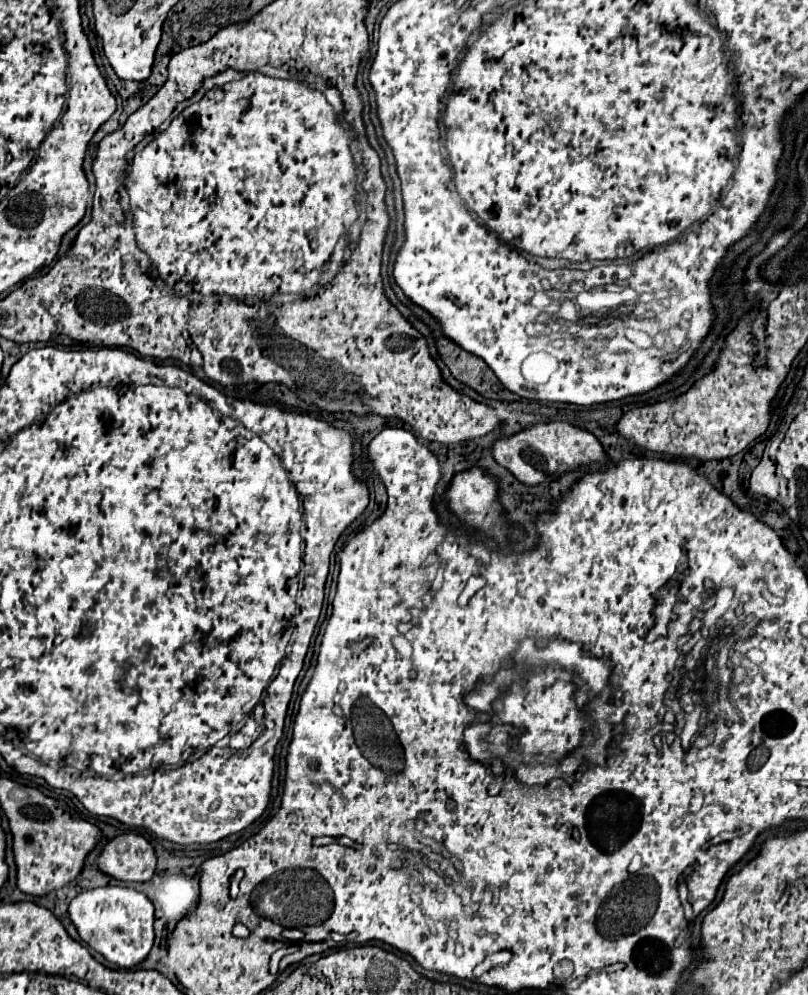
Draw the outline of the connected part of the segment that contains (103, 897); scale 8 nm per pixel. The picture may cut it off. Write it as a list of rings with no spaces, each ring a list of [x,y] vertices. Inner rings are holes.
[[[108,885],[82,891],[70,903],[70,919],[90,947],[122,969],[132,969],[142,963],[154,943],[154,905],[144,893],[130,887]]]

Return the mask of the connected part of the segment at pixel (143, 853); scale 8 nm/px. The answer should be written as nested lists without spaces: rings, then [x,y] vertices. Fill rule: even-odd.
[[[122,833],[108,841],[98,857],[98,867],[106,875],[144,883],[155,873],[157,857],[152,845],[138,833]]]

